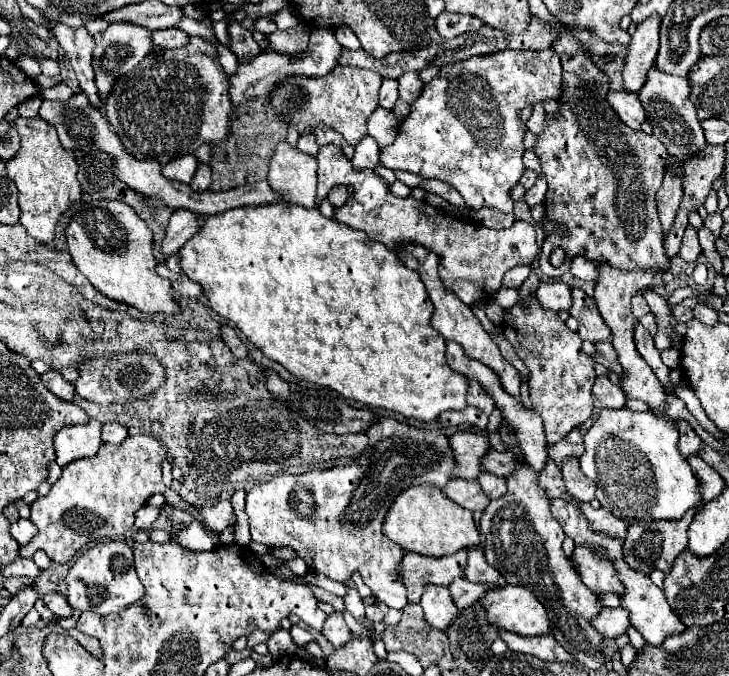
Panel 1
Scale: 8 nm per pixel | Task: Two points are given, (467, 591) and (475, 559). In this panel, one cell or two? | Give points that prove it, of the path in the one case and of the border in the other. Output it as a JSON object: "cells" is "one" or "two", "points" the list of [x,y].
{"cells":"two","points":[[464,578],[467,579],[469,582],[487,583],[490,586],[490,588]]}

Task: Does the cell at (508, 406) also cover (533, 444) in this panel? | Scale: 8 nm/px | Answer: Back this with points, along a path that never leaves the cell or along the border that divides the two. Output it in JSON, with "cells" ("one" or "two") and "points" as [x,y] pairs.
{"cells":"one","points":[[526,424]]}

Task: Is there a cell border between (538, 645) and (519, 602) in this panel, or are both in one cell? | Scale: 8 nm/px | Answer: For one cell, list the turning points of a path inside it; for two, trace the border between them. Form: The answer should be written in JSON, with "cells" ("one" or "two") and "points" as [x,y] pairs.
{"cells":"two","points":[[499,631],[506,630],[507,632],[512,632],[521,636],[528,637],[542,636],[551,633]]}

